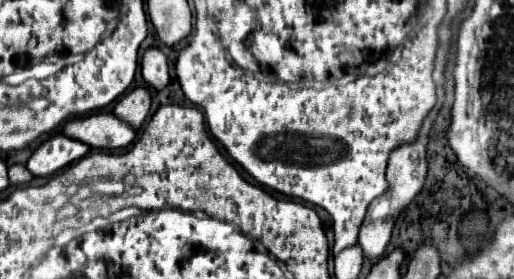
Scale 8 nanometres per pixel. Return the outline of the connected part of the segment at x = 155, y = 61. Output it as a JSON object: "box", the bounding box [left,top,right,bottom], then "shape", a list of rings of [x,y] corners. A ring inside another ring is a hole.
{"box":[141,49,169,91],"shape":[[[147,49],[141,59],[141,73],[149,87],[161,91],[169,85],[169,73],[167,73],[167,59],[159,49]]]}

